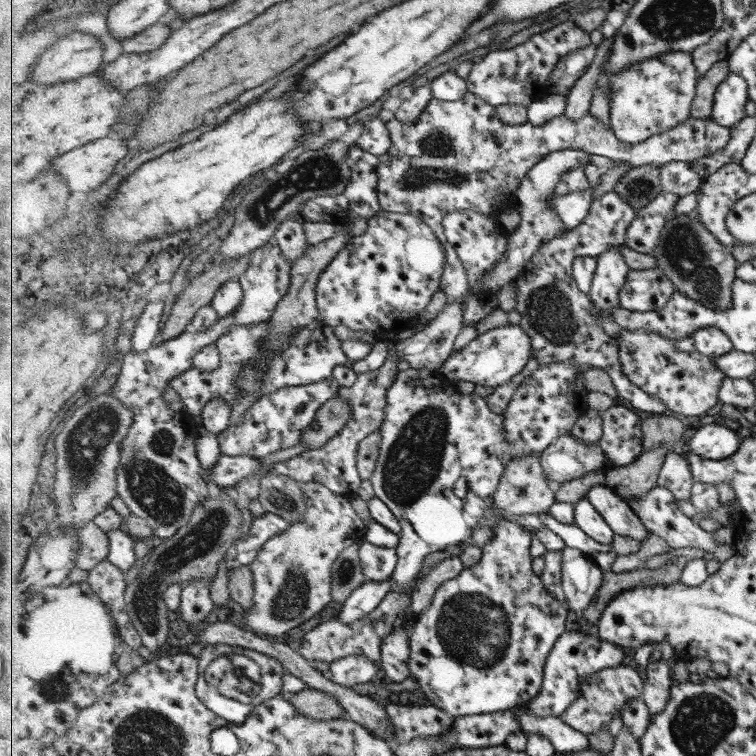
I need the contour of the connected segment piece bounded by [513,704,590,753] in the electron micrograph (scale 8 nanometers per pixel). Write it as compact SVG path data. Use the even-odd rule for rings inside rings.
M524 704L513 708L517 711L522 730L546 736L556 748L557 753L577 753L590 748L590 738L562 717L537 716L524 708Z

